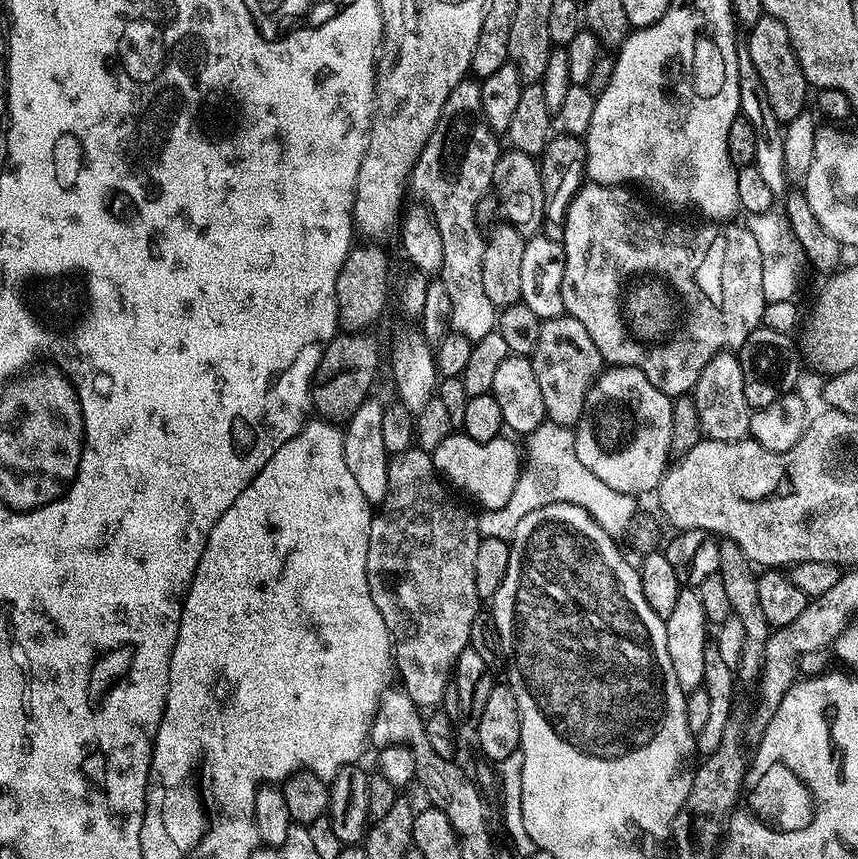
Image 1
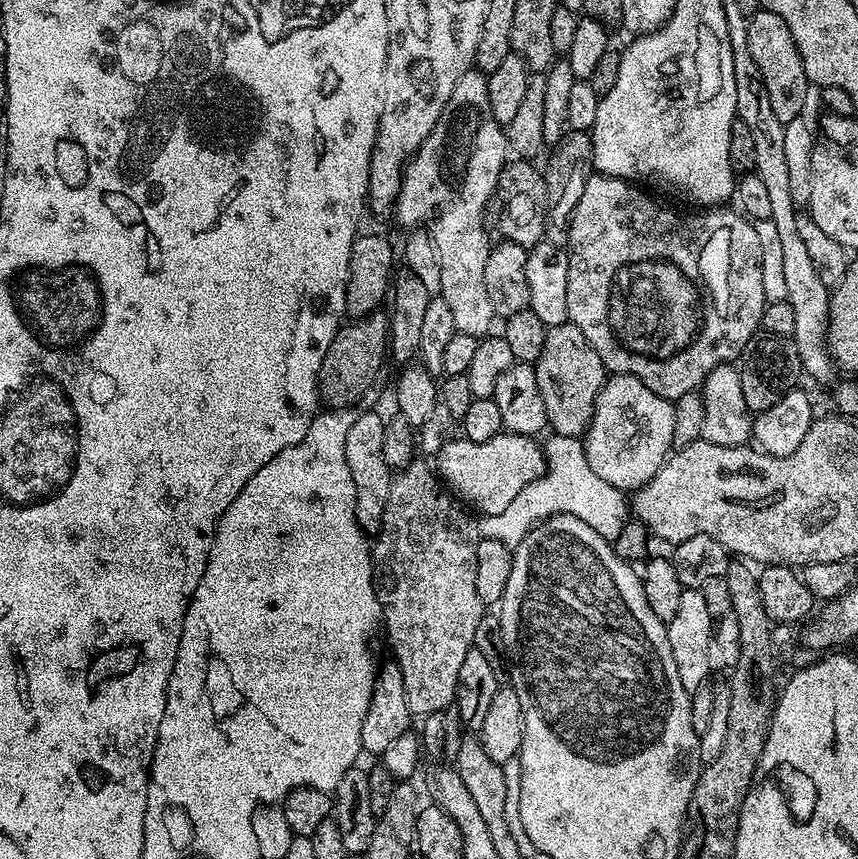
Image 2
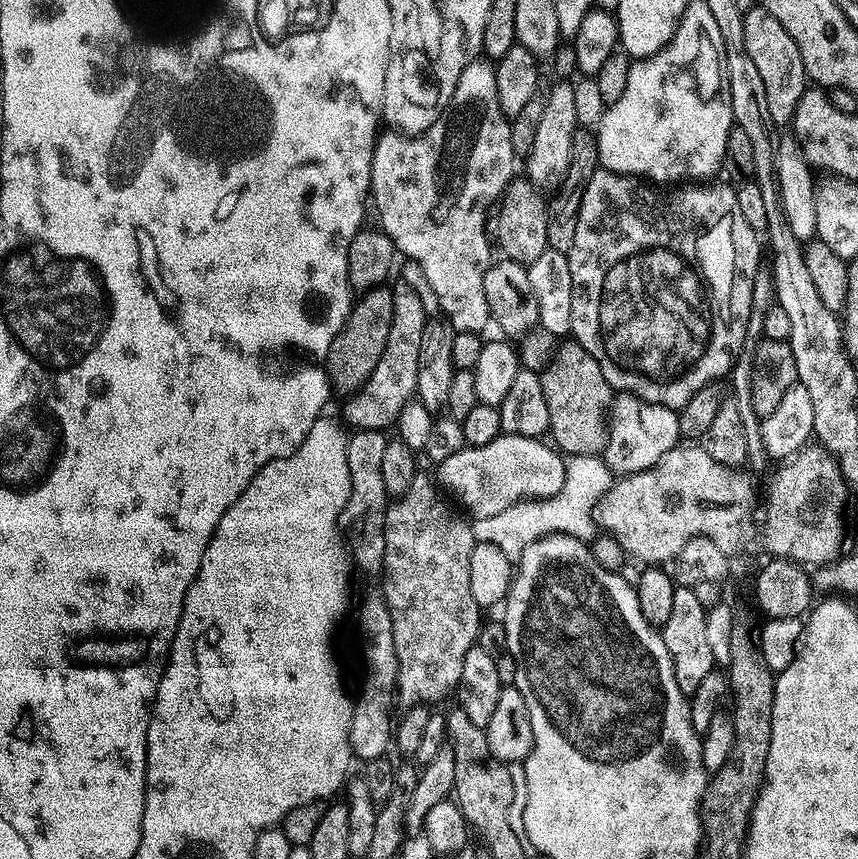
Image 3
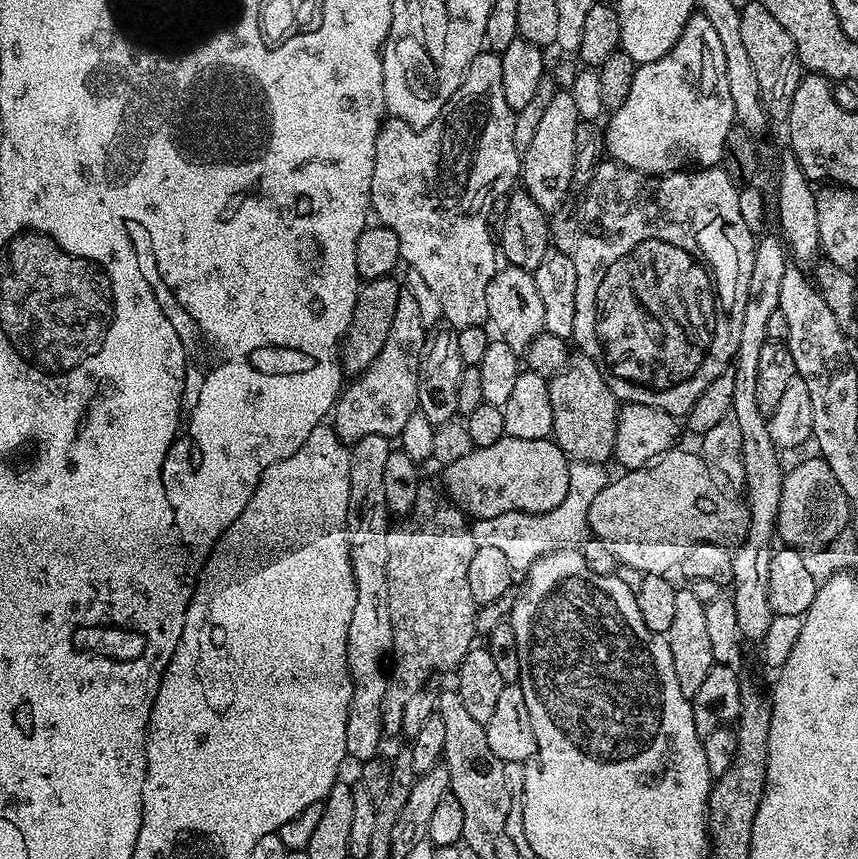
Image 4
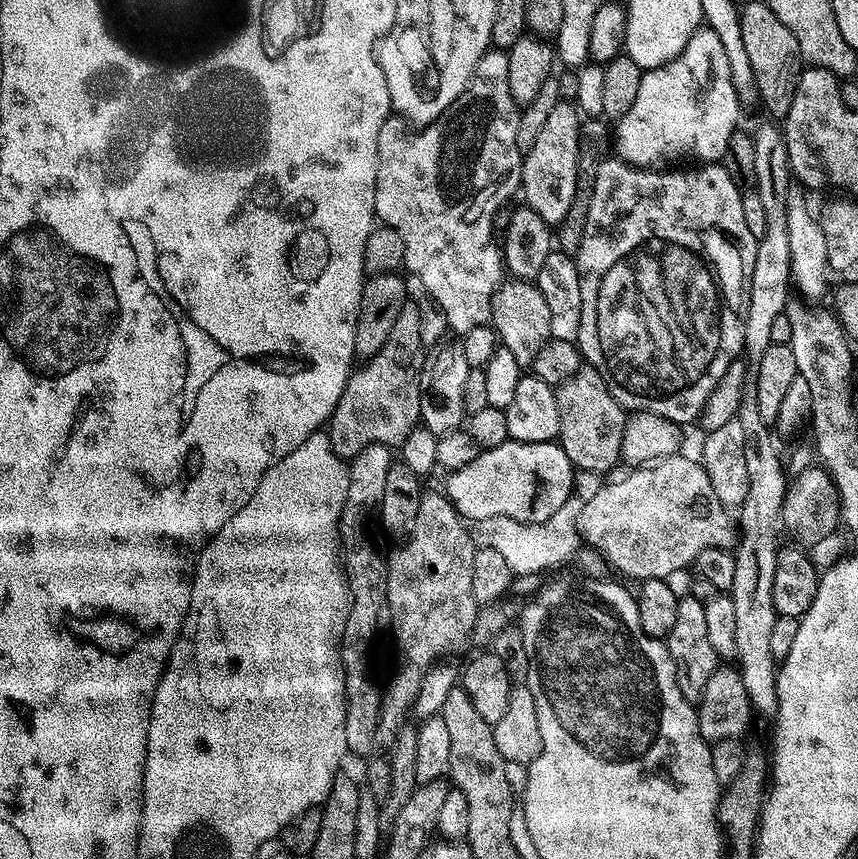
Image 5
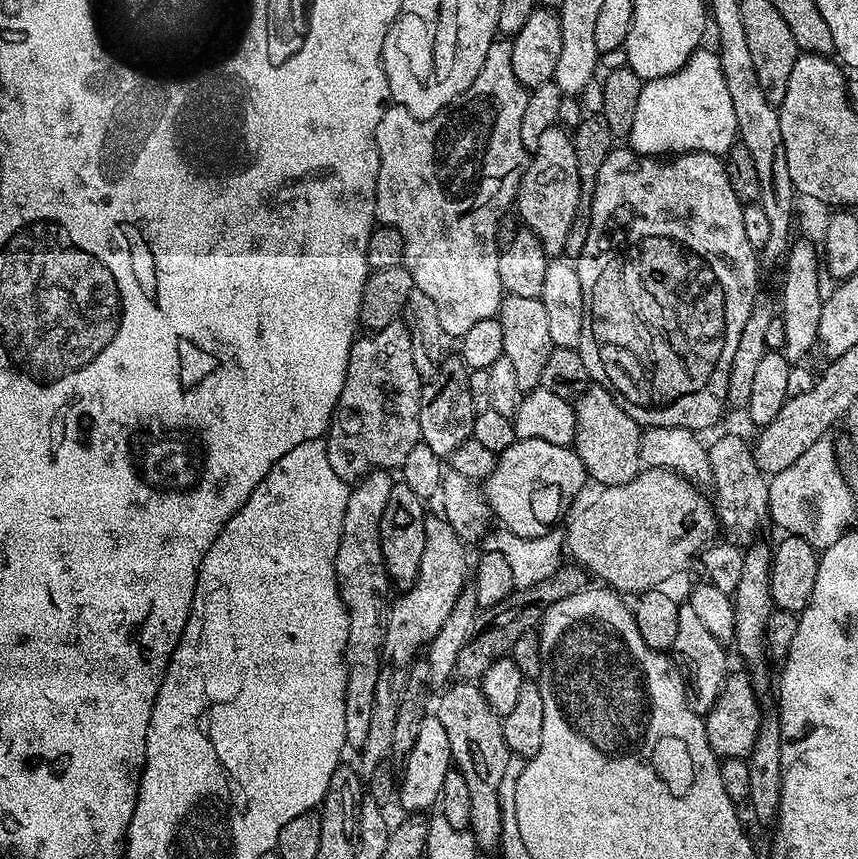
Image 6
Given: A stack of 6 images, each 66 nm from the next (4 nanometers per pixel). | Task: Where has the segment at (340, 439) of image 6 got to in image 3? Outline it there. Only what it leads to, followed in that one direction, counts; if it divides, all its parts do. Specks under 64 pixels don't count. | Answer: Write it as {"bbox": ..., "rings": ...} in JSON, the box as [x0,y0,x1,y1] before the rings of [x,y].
{"bbox":[343,278,430,430],"rings":[[[402,278],[391,285],[394,310],[390,318],[390,334],[386,337],[386,350],[374,366],[374,374],[360,387],[360,391],[347,397],[343,419],[353,429],[374,428],[384,430],[395,425],[402,406],[416,394],[418,382],[418,356],[421,353],[422,334],[430,313],[422,306],[422,298]]]}

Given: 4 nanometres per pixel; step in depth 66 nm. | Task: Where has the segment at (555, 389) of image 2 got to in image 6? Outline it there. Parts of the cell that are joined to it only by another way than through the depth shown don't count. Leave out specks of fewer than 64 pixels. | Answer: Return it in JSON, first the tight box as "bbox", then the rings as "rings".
{"bbox":[574,386,642,488],"rings":[[[589,386],[575,397],[574,409],[576,412],[574,451],[578,454],[578,458],[582,458],[582,466],[588,472],[589,477],[593,481],[597,480],[604,488],[622,486],[634,479],[642,471],[640,462],[641,425],[637,424],[634,418],[630,418],[630,414],[626,414],[626,410],[618,406],[618,402],[614,402],[614,398],[606,389],[599,386]]]}

